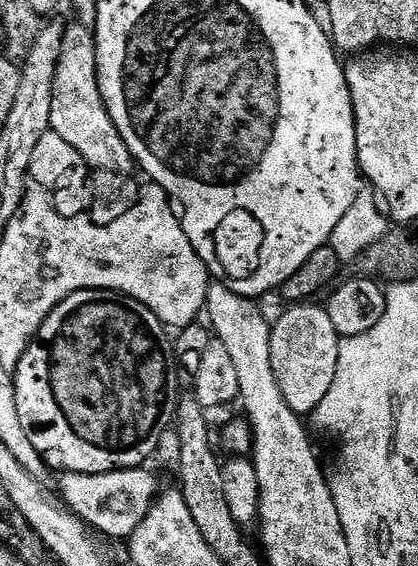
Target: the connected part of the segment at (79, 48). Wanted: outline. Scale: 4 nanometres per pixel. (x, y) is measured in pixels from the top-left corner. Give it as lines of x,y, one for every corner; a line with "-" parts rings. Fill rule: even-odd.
78,21
71,22
64,33
60,61
52,81
52,117
50,130
55,131
80,157
86,166
96,171
119,171
125,175
135,170
136,164
124,137
116,129
98,84
96,65
96,41
94,32

